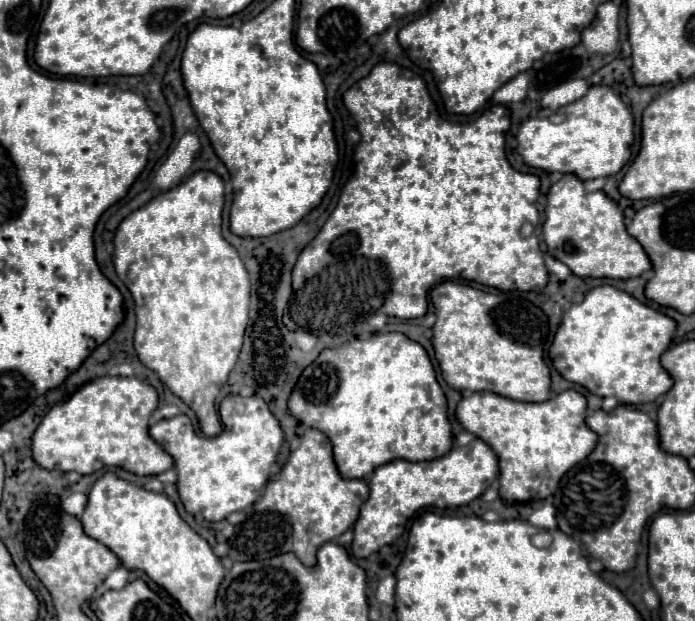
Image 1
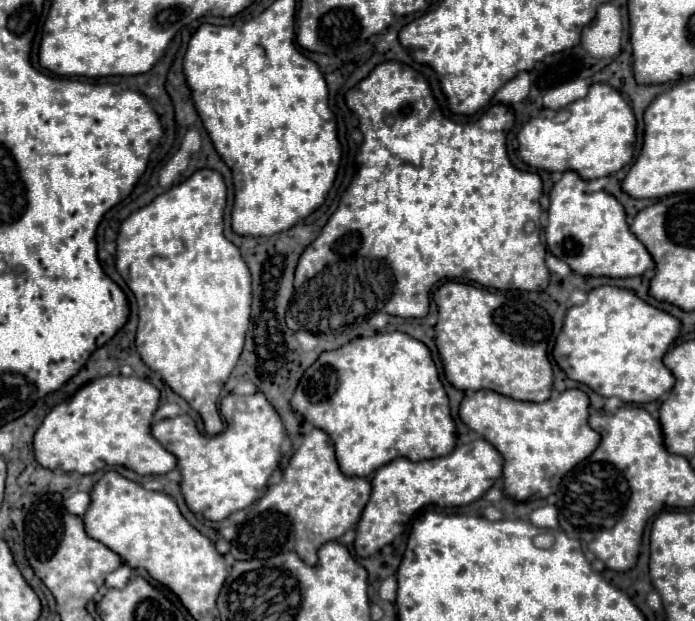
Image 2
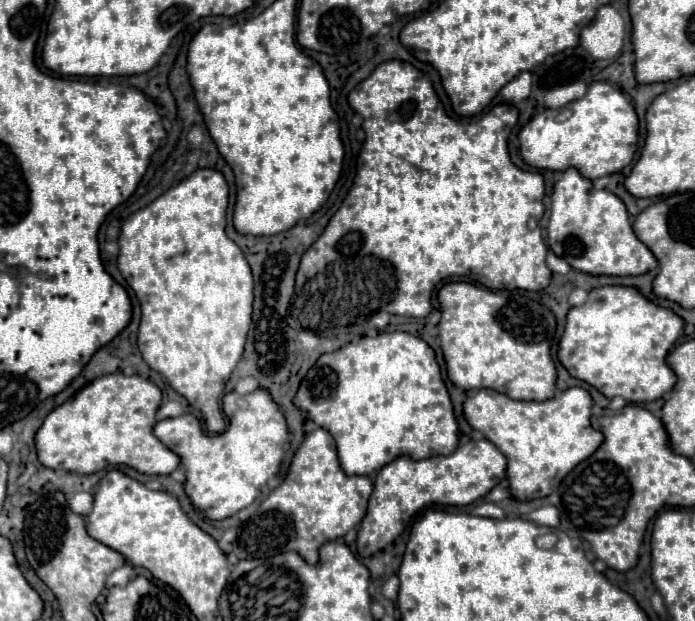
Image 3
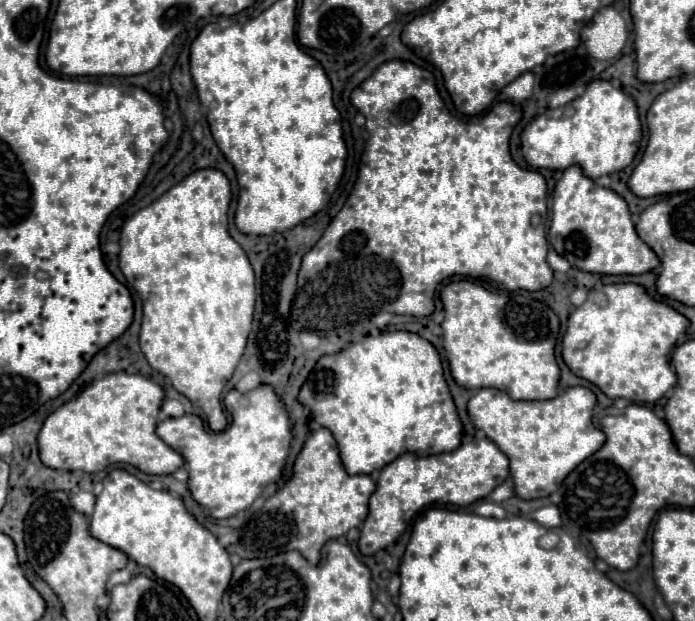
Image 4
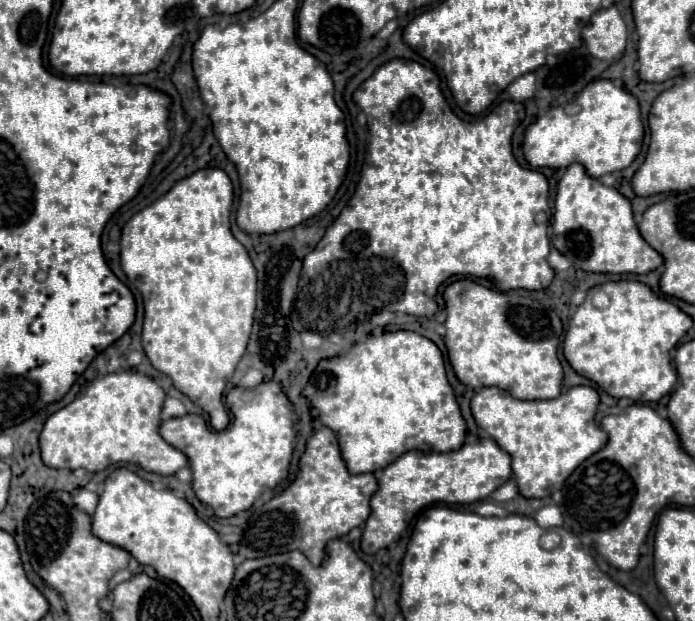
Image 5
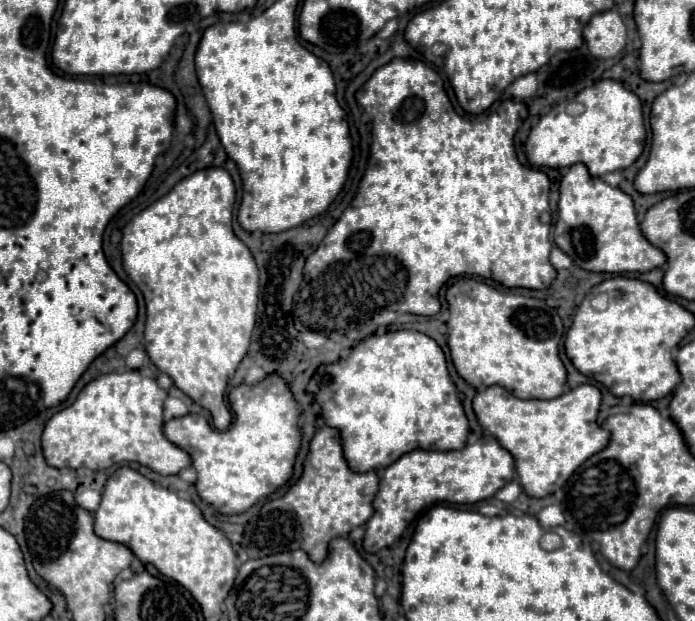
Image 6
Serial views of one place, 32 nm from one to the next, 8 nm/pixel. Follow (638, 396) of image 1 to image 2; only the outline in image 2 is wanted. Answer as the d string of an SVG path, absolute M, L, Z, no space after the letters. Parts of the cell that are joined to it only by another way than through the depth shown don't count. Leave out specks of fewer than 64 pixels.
M600 286L588 294L586 304L572 306L566 312L554 358L568 378L588 384L604 398L618 396L630 404L646 404L658 400L676 382L662 358L678 332L678 318L644 302L634 290Z

